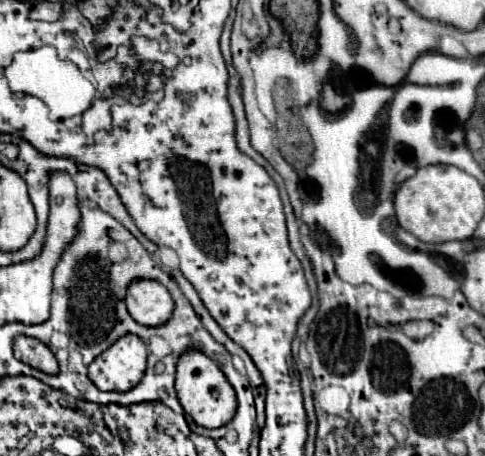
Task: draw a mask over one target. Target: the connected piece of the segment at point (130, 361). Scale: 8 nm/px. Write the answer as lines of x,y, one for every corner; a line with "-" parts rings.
135,334
115,340
89,364
89,378
99,390
125,392
141,382
145,374
147,346

